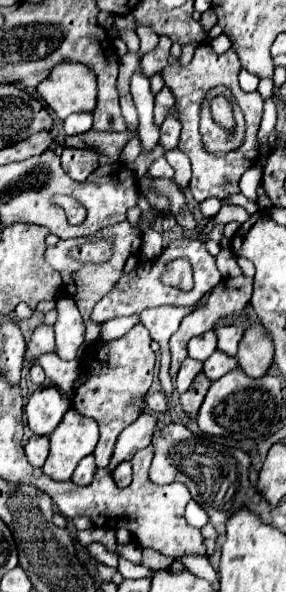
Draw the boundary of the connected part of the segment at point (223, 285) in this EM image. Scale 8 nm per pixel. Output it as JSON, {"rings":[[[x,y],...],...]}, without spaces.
{"rings":[[[239,276],[239,278],[223,278],[207,296],[205,304],[201,308],[195,308],[187,318],[183,318],[179,330],[171,336],[169,340],[169,348],[171,348],[171,376],[177,374],[181,362],[187,358],[187,342],[197,336],[197,334],[203,334],[207,330],[211,330],[221,318],[233,318],[233,316],[241,316],[245,306],[249,304],[251,300],[251,292],[253,292],[253,280],[251,278],[245,278],[245,276]]]}

